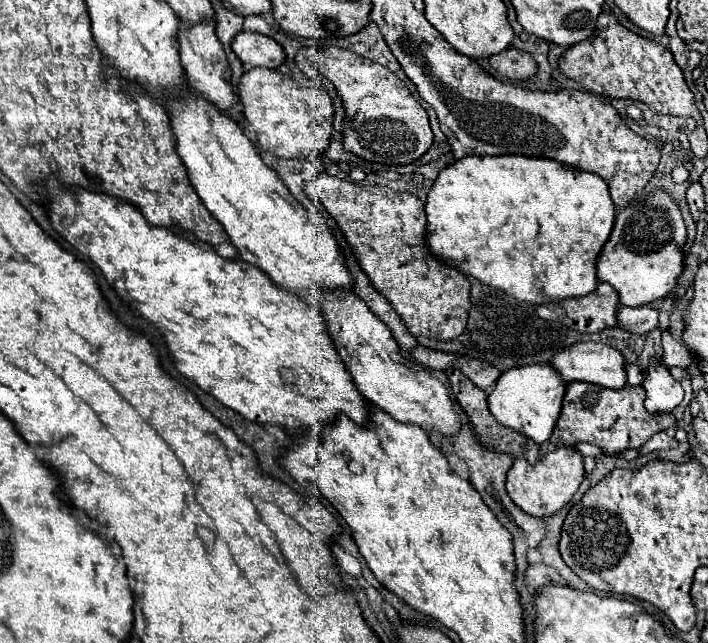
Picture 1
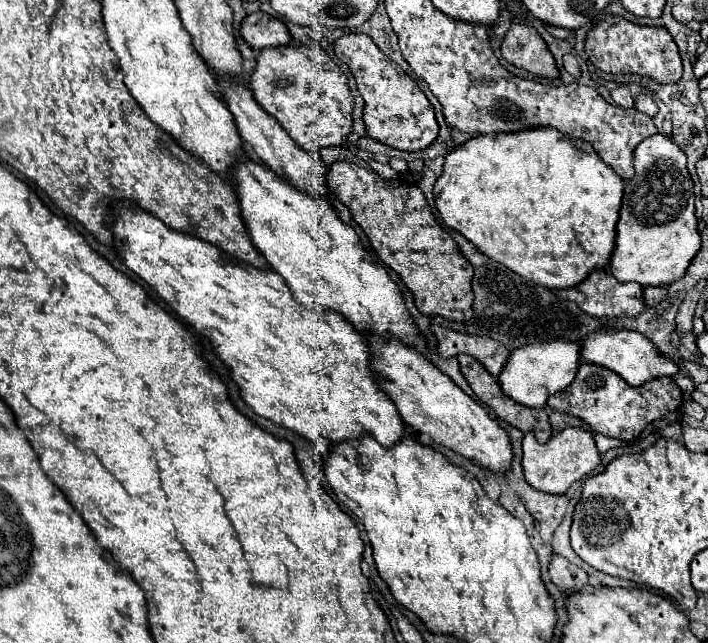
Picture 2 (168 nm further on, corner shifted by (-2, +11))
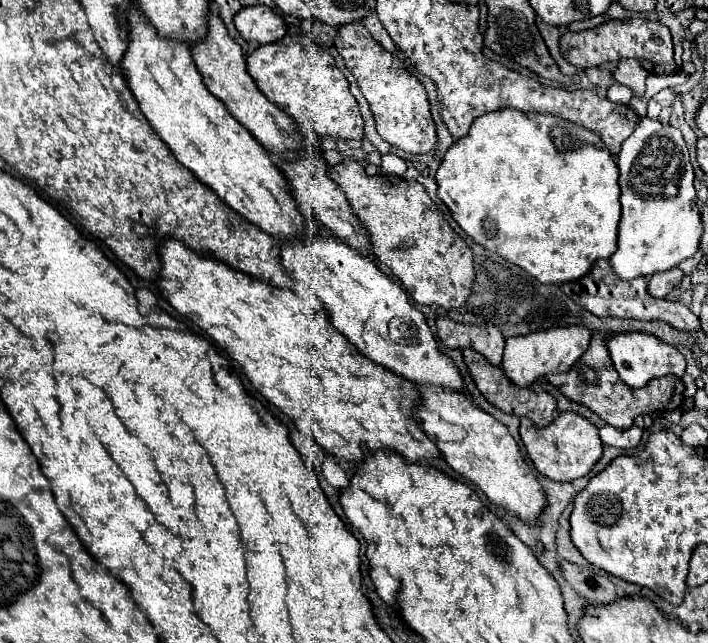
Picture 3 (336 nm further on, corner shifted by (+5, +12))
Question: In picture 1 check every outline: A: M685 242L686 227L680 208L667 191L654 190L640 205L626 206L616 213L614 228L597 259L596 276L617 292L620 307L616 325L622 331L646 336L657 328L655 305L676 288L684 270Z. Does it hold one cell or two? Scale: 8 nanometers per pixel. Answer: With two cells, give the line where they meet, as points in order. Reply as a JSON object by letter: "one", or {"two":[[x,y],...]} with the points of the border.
{"A":{"two":[[654,305],[637,306],[620,306]]}}

